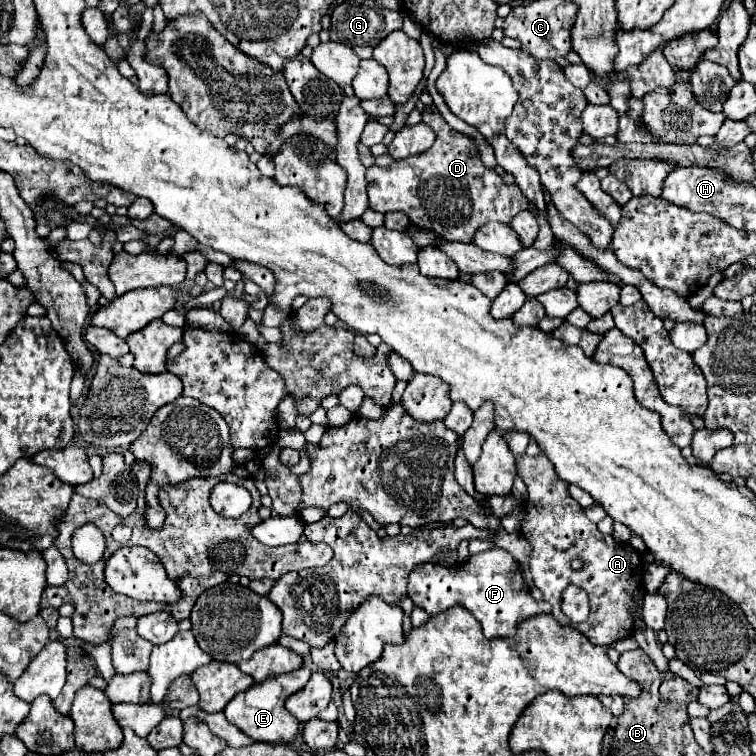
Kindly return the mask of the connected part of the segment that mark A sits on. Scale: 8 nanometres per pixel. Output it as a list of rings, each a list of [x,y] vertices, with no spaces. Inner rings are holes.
[[[540,453],[538,457],[520,455],[516,457],[516,465],[518,475],[528,487],[528,499],[522,505],[524,523],[520,527],[520,533],[532,545],[532,579],[534,585],[542,591],[544,601],[552,605],[552,615],[562,625],[572,625],[560,611],[558,603],[558,595],[562,595],[562,591],[572,583],[584,589],[590,599],[588,621],[574,625],[576,629],[580,629],[580,633],[584,633],[594,645],[610,645],[618,639],[628,637],[632,633],[636,615],[634,603],[640,601],[636,599],[640,589],[640,555],[632,549],[630,543],[620,543],[614,537],[600,533],[596,525],[584,517],[582,507],[568,495],[568,483],[556,477],[554,465],[544,453]],[[572,559],[582,561],[582,567],[578,571],[570,567]]]

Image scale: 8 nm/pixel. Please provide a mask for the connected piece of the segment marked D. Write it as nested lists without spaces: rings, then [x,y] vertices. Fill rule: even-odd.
[[[434,103],[424,107],[422,121],[434,129],[434,145],[422,155],[394,161],[388,167],[370,167],[366,173],[370,209],[380,213],[402,211],[414,225],[462,243],[472,243],[476,229],[486,223],[510,223],[514,215],[528,209],[528,199],[520,187],[506,185],[494,169],[484,167],[476,141],[454,131]]]

